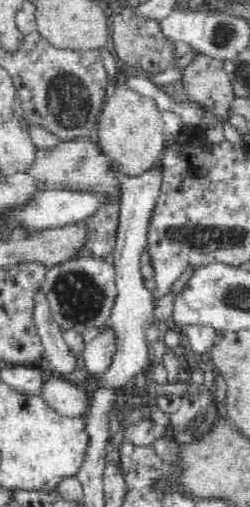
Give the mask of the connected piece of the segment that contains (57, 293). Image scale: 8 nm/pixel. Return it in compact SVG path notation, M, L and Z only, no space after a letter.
M81 256L48 268L42 285L44 299L56 329L61 333L83 333L91 327L101 327L110 319L117 295L116 269L102 257Z

